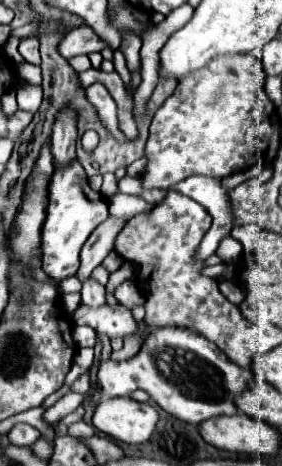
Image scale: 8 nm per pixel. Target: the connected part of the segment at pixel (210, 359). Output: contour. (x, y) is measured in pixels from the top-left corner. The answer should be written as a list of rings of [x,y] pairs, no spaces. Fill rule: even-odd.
[[[161,328],[149,336],[135,358],[125,362],[101,362],[99,384],[107,398],[129,396],[131,386],[141,388],[171,416],[189,424],[201,424],[205,422],[203,406],[207,404],[203,394],[213,394],[213,418],[235,416],[239,412],[235,398],[249,388],[253,374],[253,370],[229,362],[229,358],[205,336],[187,328]]]

